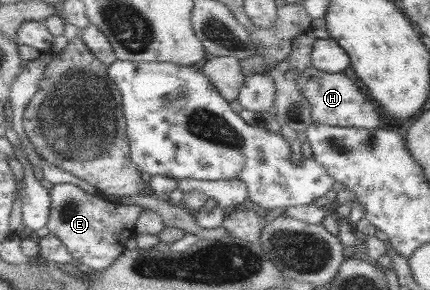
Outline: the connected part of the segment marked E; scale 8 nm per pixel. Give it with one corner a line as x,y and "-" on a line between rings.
57,183
50,188
52,207
48,230
55,233
67,246
68,251
78,260
81,267
89,271
102,271
117,261
120,254
127,250
126,244
135,226
127,226
127,220
138,221
141,213
147,209
139,205
127,205
105,199
103,195
88,194
75,184

